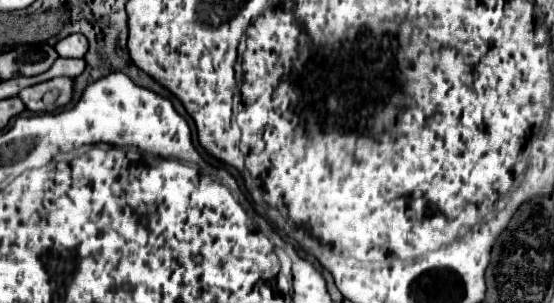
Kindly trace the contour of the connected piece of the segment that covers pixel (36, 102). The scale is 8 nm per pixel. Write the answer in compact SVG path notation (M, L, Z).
M58 77L34 87L26 87L20 91L20 99L26 103L30 111L50 113L72 101L74 95L74 79Z

